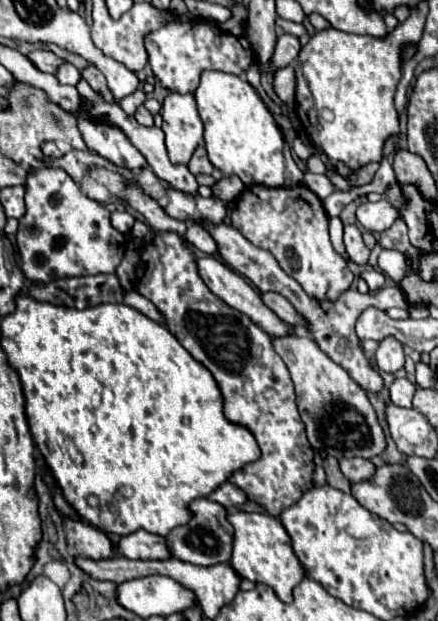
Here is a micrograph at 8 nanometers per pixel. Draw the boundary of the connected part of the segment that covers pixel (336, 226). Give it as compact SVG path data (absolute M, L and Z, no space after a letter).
M331 218L331 224L329 224L329 234L331 234L331 242L333 242L333 248L343 254L347 260L347 252L345 252L345 246L343 246L343 224L339 218Z

